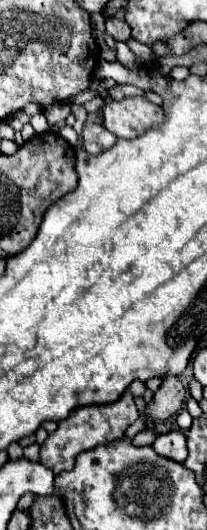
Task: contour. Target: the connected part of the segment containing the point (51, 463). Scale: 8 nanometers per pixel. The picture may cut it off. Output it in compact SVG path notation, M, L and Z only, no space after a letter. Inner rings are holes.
M130 391L122 395L120 401L108 405L88 405L72 411L64 421L58 423L58 429L48 435L40 447L40 463L46 465L54 475L70 471L74 467L74 457L82 451L90 451L98 445L106 445L124 437L124 431L138 419L138 409Z

